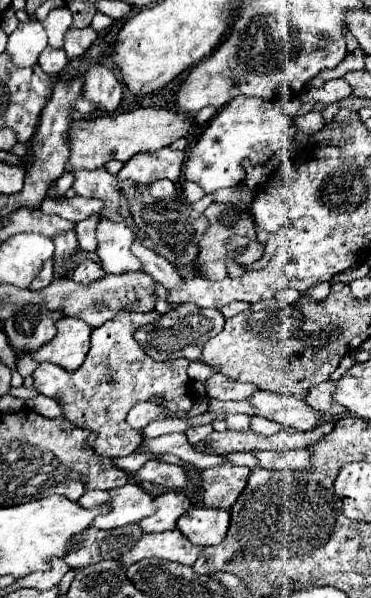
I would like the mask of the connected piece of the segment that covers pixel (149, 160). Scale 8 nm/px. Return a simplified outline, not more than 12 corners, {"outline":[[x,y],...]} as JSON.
{"outline":[[169,147],[131,157],[119,171],[123,181],[177,183],[185,153]]}

